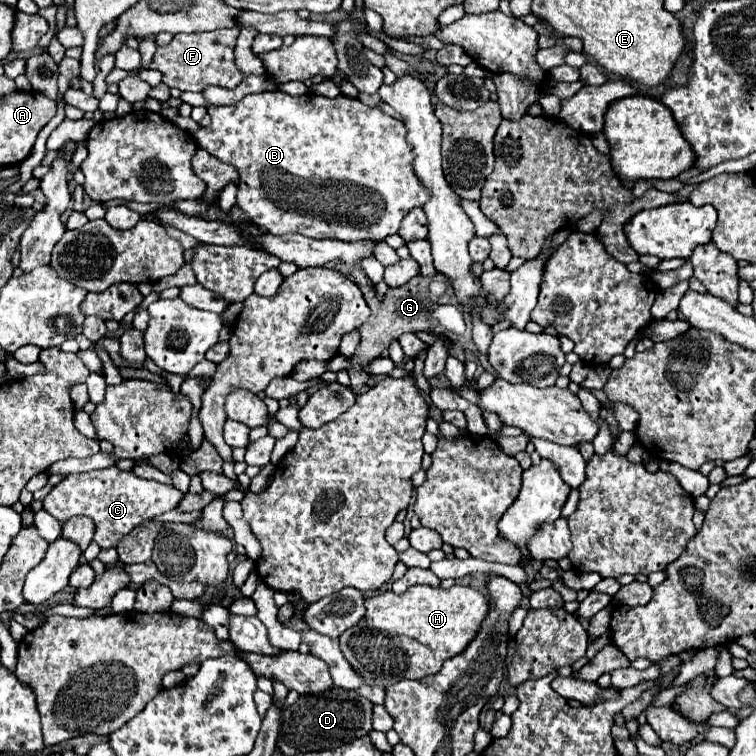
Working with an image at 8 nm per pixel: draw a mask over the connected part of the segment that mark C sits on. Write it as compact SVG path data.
M106 467L90 473L68 475L62 483L54 485L50 495L44 499L44 509L52 517L56 517L60 523L76 515L92 517L96 523L94 541L102 549L108 549L108 547L116 547L118 541L140 523L156 515L162 515L170 509L176 509L182 499L184 499L184 493L172 485L140 479L132 471L122 471L118 467Z

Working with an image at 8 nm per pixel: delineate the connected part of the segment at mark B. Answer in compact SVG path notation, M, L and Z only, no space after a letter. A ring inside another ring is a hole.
M264 91L246 95L228 107L208 105L200 93L182 93L180 101L206 107L212 123L196 131L194 141L240 171L236 205L254 225L272 235L300 233L312 239L338 239L346 243L384 241L400 229L410 209L428 203L430 193L420 185L412 169L412 149L404 141L404 123L358 99L346 95L328 99L312 93L292 97L282 91Z

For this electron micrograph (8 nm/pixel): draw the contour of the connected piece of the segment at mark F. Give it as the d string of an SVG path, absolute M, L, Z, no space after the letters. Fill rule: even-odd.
M216 29L192 35L174 35L166 47L158 47L150 69L162 73L162 83L176 87L180 91L204 91L208 85L218 85L234 89L244 77L234 63L234 47L238 39L238 29Z

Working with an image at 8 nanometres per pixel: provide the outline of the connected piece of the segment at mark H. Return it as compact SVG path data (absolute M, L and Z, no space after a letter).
M414 585L402 595L392 591L374 593L366 599L364 619L340 635L340 647L352 669L368 685L386 687L402 679L424 679L436 675L446 659L460 655L480 631L488 615L486 597L464 585L450 589Z

